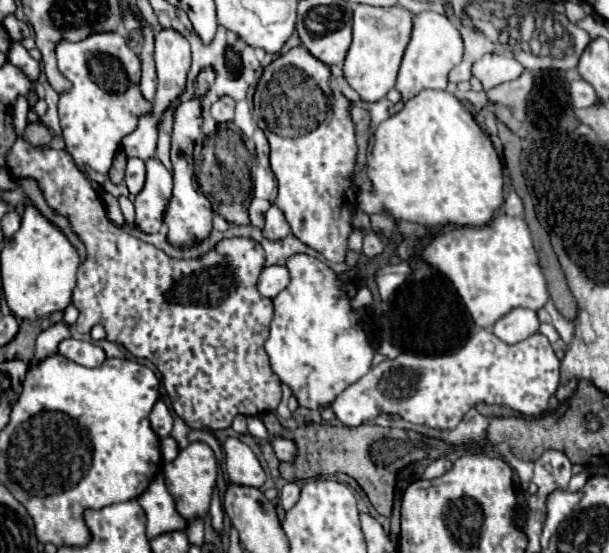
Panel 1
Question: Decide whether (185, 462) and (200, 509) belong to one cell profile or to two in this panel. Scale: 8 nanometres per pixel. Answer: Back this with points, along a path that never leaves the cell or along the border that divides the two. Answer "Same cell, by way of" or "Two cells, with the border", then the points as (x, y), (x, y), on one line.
Same cell, by way of (194, 485), (201, 497)

